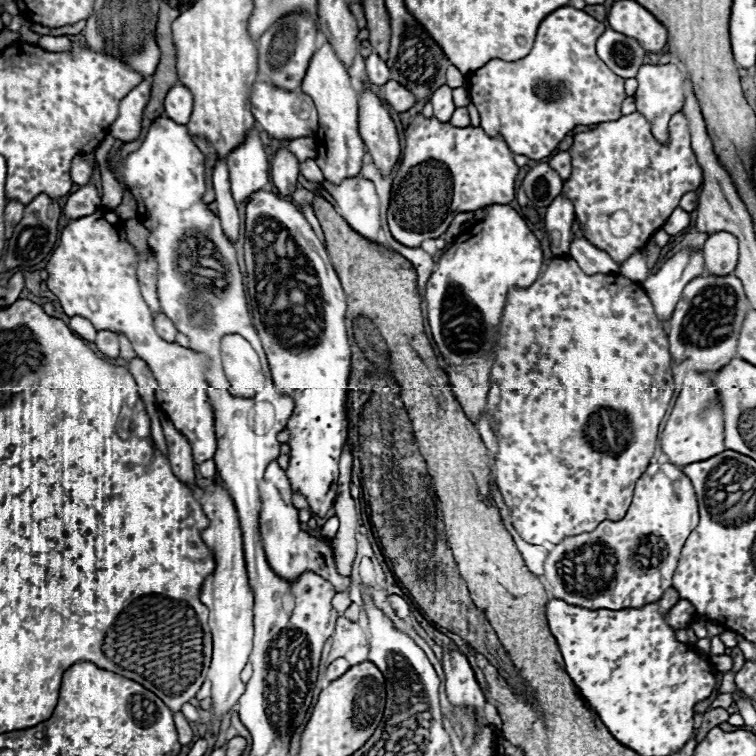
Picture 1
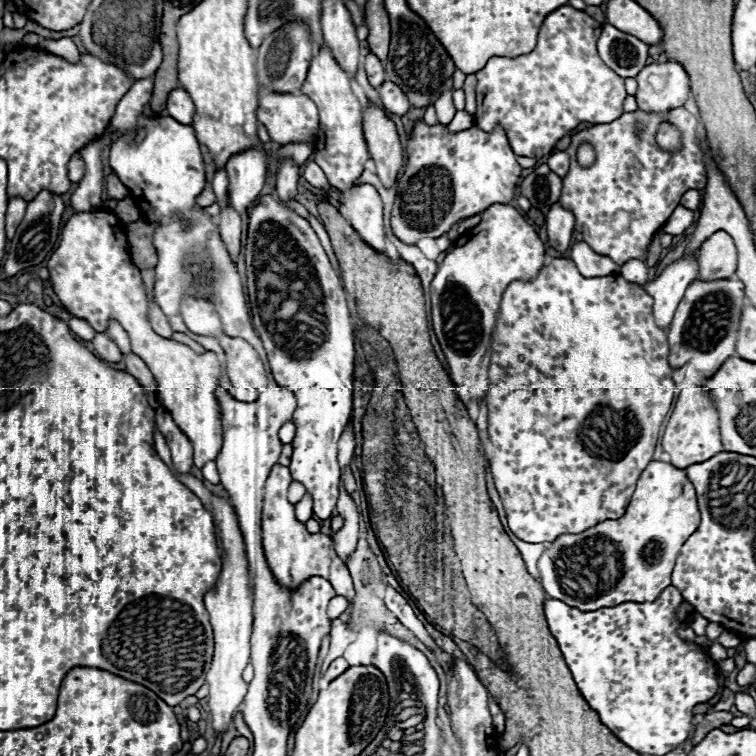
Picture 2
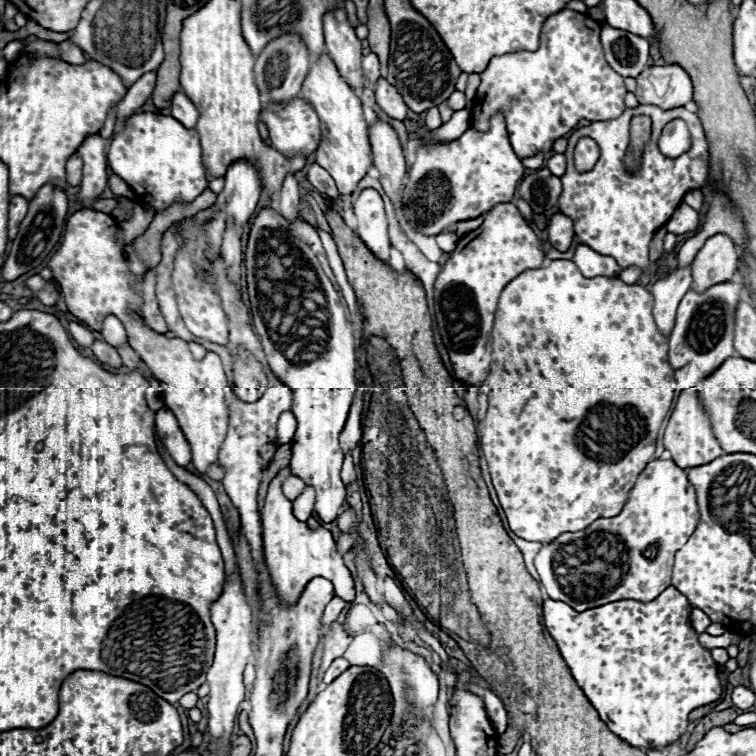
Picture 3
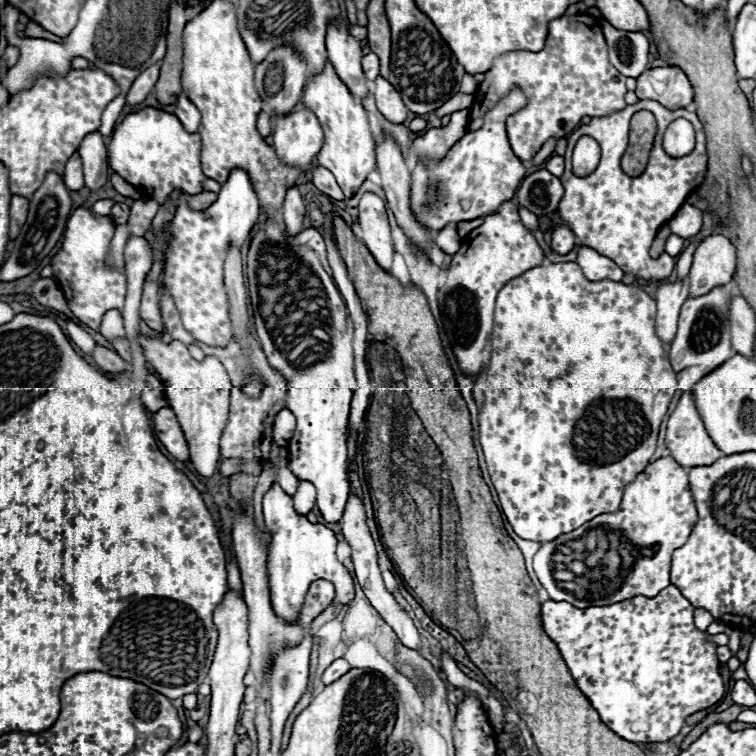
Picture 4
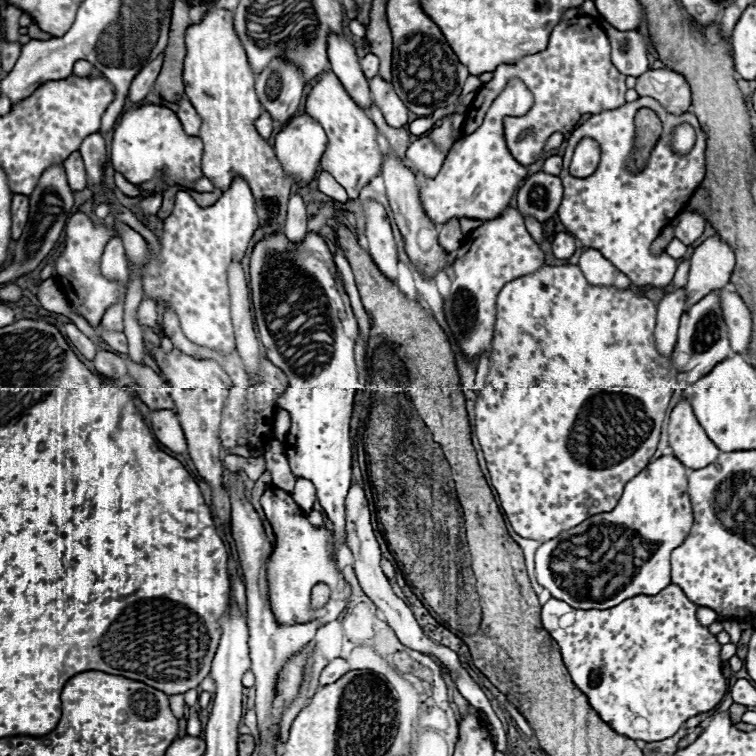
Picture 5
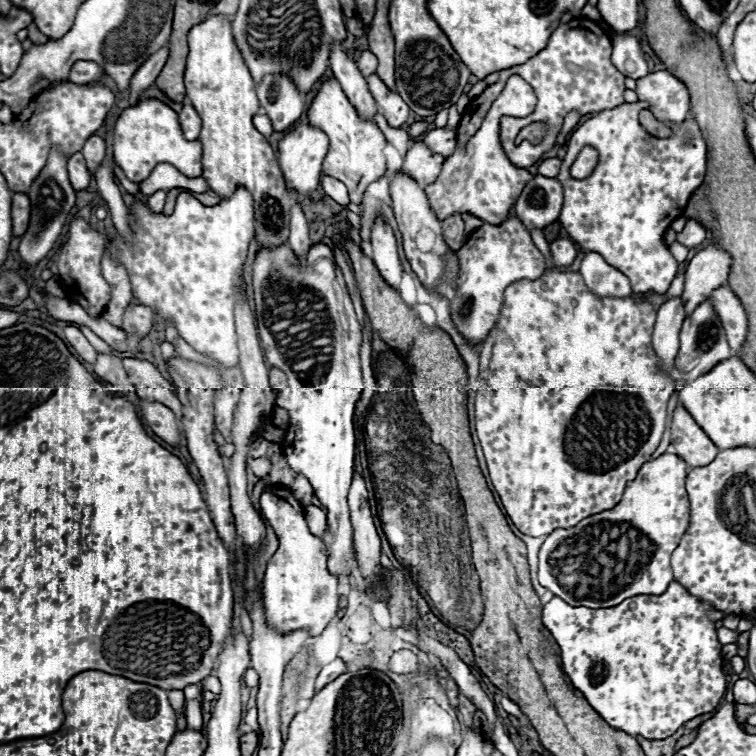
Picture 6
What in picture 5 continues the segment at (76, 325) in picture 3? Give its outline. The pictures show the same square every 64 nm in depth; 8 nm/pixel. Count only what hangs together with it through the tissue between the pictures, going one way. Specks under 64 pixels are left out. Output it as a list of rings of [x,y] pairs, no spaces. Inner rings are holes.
[[[66,324],[64,330],[66,330],[68,340],[78,348],[78,352],[80,352],[84,358],[92,360],[92,358],[96,356],[96,346],[94,346],[94,342],[92,342],[90,338],[86,338],[74,324]]]

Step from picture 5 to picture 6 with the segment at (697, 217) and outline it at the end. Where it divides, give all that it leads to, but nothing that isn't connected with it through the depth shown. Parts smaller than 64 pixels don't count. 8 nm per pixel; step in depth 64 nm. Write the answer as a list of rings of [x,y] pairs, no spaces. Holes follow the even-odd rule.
[[[688,220],[686,226],[684,226],[684,230],[678,234],[678,240],[680,240],[686,248],[696,248],[696,246],[700,246],[700,244],[706,240],[706,230],[704,230],[698,222]]]

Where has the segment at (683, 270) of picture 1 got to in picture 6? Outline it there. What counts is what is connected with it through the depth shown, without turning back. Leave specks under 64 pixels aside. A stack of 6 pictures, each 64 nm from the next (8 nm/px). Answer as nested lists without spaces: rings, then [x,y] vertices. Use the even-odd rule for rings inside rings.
[[[672,298],[658,308],[656,326],[654,326],[654,334],[652,334],[652,346],[660,358],[660,366],[666,376],[674,368],[676,350],[680,348],[678,334],[680,334],[680,326],[682,326],[684,318],[686,318],[684,302],[680,298]]]

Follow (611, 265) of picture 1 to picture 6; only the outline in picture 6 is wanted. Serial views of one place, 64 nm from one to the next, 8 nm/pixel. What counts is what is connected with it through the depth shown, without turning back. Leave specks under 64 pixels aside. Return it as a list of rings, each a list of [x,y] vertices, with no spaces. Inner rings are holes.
[[[588,252],[584,256],[580,274],[588,290],[600,298],[626,298],[632,294],[628,278],[620,270],[608,266],[596,252]]]

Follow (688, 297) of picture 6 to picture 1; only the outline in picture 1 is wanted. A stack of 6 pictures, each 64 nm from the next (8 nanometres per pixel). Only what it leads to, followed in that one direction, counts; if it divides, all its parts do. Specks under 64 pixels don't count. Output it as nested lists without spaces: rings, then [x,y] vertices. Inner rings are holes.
[[[730,232],[710,234],[702,256],[708,274],[732,274],[738,262],[738,242]]]

